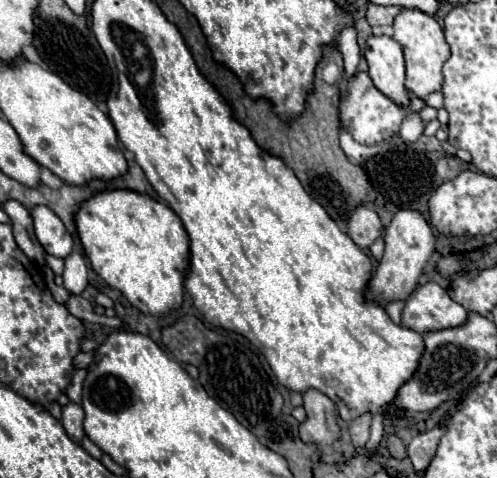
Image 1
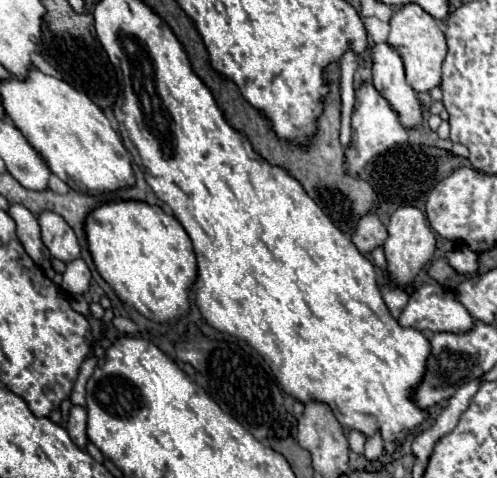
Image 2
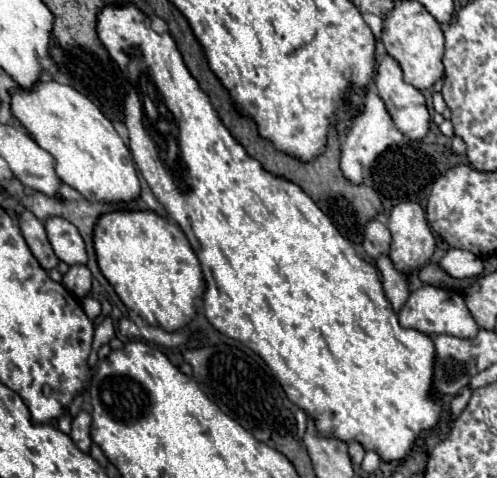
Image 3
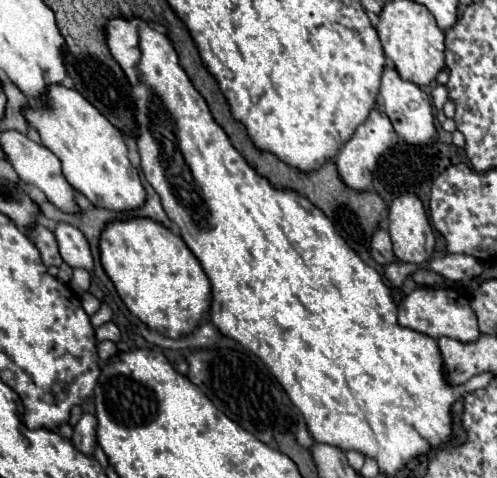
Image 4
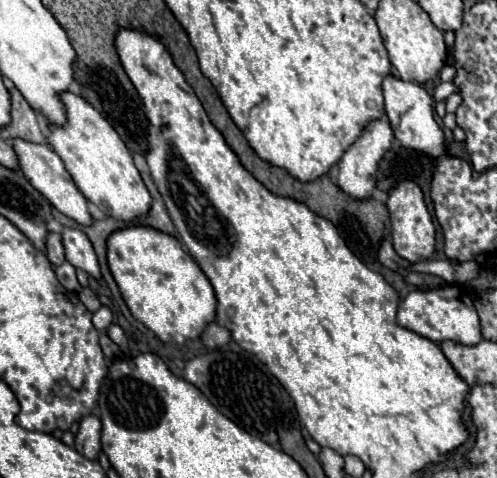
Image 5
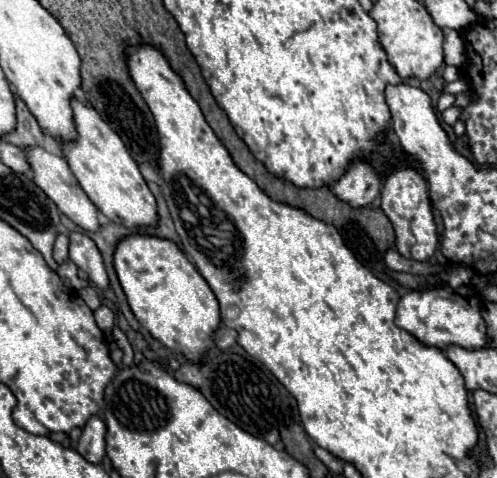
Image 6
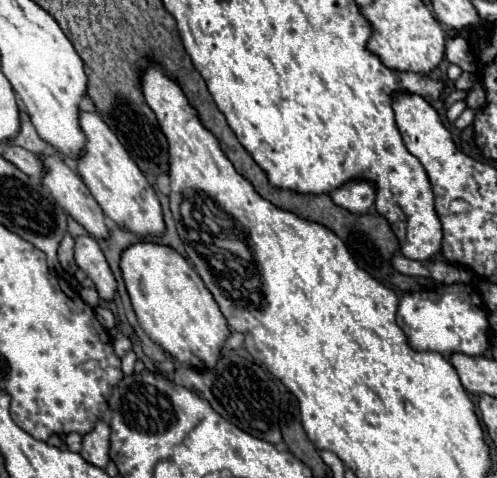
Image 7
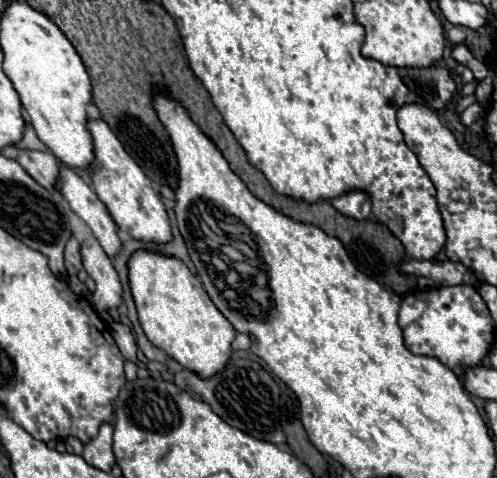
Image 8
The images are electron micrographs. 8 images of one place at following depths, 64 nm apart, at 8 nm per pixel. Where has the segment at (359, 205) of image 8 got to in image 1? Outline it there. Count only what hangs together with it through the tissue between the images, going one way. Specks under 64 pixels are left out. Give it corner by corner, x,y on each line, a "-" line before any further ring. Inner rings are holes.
358,72
354,74
344,86
342,86
342,96
340,96
340,120
342,126
350,130
352,138
360,144
366,146
374,146
380,144
384,140
390,140
398,134
398,128
402,124
402,120
408,116
408,112
418,112
422,110
426,104
420,98
412,98
410,108
400,108
398,104
392,104
392,100
388,100
388,96
384,96
370,80
370,76
366,72

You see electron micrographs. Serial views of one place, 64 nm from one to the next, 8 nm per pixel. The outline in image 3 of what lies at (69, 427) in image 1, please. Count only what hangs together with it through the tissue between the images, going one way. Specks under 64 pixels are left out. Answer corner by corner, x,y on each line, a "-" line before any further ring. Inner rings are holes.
80,412
74,420
72,420
72,432
70,432
70,438
72,442
82,450
82,452
90,452
90,444
92,444
92,438
90,438
90,426
92,426
92,416
88,412

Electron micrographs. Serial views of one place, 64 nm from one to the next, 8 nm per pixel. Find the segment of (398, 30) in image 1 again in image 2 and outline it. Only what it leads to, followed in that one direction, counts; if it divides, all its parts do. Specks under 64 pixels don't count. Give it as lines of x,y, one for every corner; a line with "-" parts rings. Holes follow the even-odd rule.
404,4
400,10
390,18
390,34
386,40
402,58
404,70
406,70
406,82
418,92
430,92
434,86
440,84
442,74
442,62
448,52
446,38
440,30
440,24
436,18
432,18
428,12
424,12
418,4

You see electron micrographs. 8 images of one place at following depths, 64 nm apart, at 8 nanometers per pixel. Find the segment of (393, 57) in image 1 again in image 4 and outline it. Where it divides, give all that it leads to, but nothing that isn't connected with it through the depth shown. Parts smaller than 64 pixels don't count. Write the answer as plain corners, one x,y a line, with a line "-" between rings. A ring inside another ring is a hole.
386,66
382,74
382,86
380,86
380,100
384,106
386,116
390,118
396,134
406,142
406,144
416,144
416,146
426,146
436,140
436,126
434,126
434,114
430,106
428,94
418,88
414,82
404,82
398,72
390,66

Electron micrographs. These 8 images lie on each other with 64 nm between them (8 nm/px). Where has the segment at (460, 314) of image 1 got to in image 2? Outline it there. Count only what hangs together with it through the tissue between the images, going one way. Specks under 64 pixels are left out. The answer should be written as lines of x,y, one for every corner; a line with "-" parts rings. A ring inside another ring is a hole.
424,284
422,288
414,290
410,294
410,300
408,300
406,308
402,310
398,322
404,328
414,328
420,332
454,332
454,334
470,332
474,326
474,318
460,304
456,294
452,290
442,288
440,284

